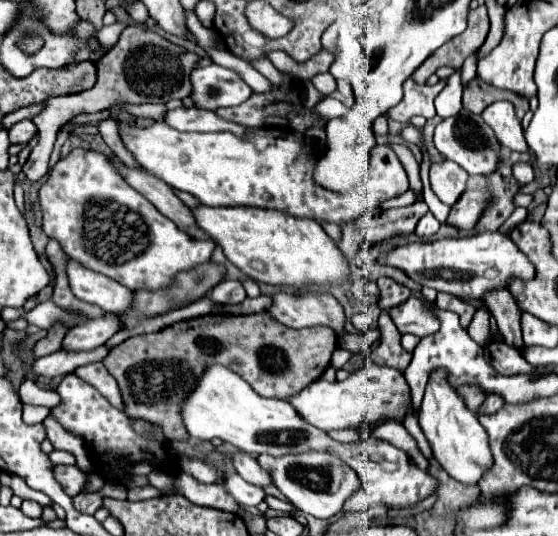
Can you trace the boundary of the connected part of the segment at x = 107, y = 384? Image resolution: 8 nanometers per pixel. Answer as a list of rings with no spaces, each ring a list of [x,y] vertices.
[[[101,362],[81,366],[81,368],[75,370],[75,374],[77,374],[81,380],[85,380],[87,384],[91,384],[93,388],[97,388],[99,394],[103,394],[103,396],[105,396],[115,408],[125,410],[125,404],[123,404],[123,398],[121,398],[119,386],[117,386],[115,378],[107,372],[107,368],[101,366]]]

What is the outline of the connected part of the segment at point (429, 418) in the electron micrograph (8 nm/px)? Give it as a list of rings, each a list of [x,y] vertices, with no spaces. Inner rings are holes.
[[[433,370],[425,388],[425,398],[419,412],[419,424],[435,452],[437,462],[459,482],[477,484],[483,472],[493,464],[487,432],[479,424],[477,414],[467,408],[463,396],[449,384],[445,370]]]

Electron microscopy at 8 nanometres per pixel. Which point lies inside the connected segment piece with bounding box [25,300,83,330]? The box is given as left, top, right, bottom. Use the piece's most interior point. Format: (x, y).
(46, 314)

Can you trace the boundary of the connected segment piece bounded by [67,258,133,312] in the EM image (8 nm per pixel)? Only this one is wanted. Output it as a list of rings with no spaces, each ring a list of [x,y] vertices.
[[[67,260],[67,278],[73,294],[89,304],[97,304],[103,312],[125,312],[133,302],[133,292],[123,284]]]

